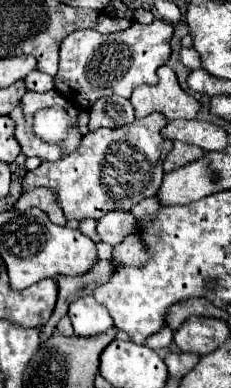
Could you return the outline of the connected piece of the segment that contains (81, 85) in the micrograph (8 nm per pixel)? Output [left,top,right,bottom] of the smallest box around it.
[55,18,173,110]

